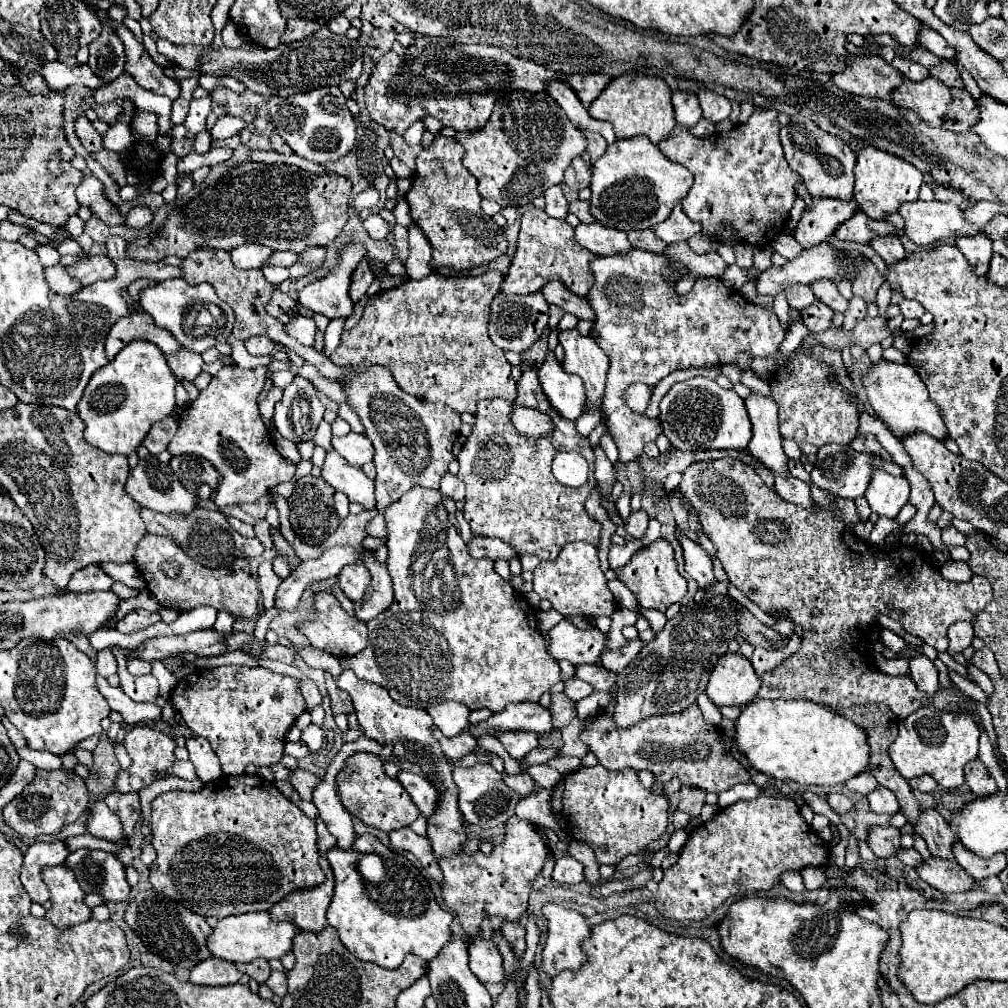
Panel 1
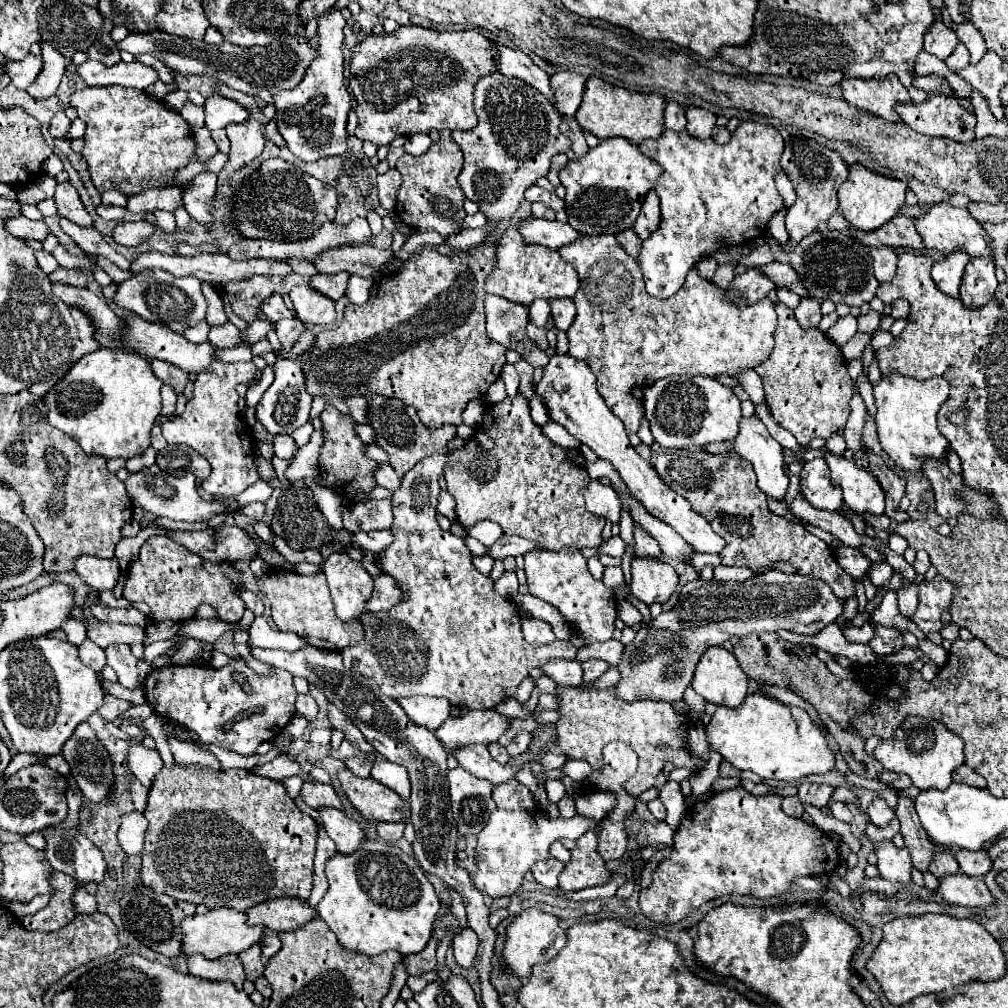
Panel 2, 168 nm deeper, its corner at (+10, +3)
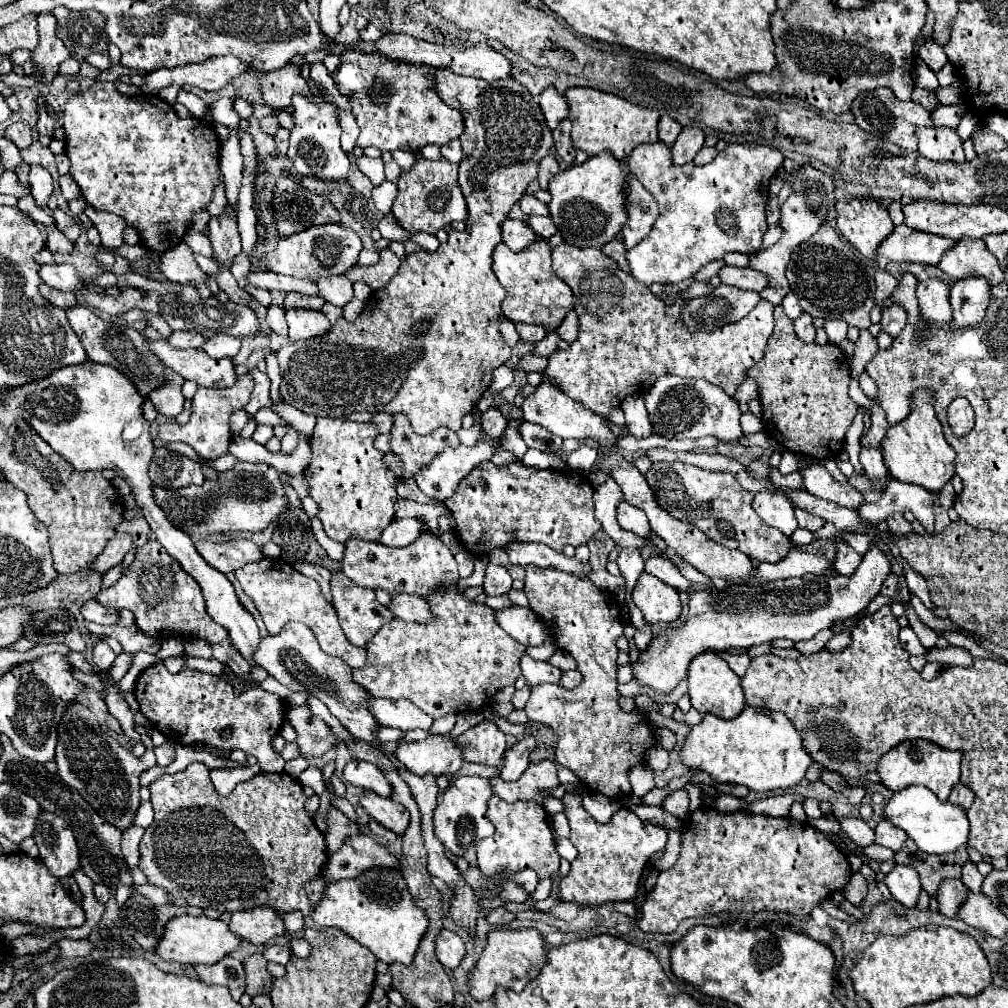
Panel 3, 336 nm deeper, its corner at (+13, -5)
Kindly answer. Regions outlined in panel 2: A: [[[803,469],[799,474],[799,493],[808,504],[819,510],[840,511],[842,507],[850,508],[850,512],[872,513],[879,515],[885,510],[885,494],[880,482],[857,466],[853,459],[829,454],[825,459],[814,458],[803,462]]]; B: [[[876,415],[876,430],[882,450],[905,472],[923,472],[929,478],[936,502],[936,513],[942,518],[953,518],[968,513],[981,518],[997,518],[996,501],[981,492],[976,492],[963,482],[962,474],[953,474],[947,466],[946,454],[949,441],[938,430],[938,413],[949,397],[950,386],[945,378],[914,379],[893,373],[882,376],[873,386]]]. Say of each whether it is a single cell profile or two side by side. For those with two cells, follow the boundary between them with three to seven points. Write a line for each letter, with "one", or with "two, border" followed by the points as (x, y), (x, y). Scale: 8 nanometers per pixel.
A: two, border (825, 459), (824, 462), (828, 468), (829, 479), (841, 490), (842, 502), (845, 506)
B: two, border (945, 459), (929, 458), (922, 466), (923, 471)

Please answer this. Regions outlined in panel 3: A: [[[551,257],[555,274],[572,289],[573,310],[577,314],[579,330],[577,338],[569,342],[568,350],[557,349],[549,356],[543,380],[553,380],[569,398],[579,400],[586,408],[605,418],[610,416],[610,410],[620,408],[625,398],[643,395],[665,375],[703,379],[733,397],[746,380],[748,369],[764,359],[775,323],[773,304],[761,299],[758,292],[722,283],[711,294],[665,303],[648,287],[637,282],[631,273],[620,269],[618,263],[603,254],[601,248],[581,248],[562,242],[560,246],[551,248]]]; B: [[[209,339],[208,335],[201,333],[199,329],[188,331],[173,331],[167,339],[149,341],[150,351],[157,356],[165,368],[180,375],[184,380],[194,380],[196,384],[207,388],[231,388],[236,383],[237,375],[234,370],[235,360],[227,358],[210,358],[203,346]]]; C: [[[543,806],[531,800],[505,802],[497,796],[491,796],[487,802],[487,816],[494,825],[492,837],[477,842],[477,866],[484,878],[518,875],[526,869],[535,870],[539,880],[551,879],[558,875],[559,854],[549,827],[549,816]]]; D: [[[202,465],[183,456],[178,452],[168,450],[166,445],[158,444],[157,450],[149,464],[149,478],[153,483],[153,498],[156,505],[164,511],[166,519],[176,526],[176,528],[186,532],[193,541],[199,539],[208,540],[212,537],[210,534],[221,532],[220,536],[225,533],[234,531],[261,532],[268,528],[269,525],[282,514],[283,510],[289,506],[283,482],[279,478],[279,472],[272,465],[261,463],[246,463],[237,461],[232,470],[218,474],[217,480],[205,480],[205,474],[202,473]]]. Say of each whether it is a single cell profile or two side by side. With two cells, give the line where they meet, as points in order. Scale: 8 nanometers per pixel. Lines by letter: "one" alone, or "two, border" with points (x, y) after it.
A: two, border (688, 299), (680, 313), (681, 319), (691, 330), (706, 331), (740, 319), (761, 299)
B: two, border (167, 339), (178, 348), (202, 349)
C: one
D: two, border (205, 482), (200, 484), (189, 483), (171, 489), (153, 485)

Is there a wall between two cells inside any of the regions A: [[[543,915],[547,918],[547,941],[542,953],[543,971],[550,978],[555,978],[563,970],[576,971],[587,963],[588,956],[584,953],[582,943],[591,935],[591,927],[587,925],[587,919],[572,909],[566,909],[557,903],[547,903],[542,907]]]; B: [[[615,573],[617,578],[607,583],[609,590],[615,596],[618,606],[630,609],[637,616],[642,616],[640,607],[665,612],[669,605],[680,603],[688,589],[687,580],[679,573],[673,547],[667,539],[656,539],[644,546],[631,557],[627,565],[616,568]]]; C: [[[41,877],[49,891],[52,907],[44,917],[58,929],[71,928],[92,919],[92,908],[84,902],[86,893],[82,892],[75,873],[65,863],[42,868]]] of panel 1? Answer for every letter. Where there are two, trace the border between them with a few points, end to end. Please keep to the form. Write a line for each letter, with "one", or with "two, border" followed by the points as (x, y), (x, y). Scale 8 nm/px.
A: one
B: two, border (616, 579), (618, 578), (628, 588), (640, 606)
C: one

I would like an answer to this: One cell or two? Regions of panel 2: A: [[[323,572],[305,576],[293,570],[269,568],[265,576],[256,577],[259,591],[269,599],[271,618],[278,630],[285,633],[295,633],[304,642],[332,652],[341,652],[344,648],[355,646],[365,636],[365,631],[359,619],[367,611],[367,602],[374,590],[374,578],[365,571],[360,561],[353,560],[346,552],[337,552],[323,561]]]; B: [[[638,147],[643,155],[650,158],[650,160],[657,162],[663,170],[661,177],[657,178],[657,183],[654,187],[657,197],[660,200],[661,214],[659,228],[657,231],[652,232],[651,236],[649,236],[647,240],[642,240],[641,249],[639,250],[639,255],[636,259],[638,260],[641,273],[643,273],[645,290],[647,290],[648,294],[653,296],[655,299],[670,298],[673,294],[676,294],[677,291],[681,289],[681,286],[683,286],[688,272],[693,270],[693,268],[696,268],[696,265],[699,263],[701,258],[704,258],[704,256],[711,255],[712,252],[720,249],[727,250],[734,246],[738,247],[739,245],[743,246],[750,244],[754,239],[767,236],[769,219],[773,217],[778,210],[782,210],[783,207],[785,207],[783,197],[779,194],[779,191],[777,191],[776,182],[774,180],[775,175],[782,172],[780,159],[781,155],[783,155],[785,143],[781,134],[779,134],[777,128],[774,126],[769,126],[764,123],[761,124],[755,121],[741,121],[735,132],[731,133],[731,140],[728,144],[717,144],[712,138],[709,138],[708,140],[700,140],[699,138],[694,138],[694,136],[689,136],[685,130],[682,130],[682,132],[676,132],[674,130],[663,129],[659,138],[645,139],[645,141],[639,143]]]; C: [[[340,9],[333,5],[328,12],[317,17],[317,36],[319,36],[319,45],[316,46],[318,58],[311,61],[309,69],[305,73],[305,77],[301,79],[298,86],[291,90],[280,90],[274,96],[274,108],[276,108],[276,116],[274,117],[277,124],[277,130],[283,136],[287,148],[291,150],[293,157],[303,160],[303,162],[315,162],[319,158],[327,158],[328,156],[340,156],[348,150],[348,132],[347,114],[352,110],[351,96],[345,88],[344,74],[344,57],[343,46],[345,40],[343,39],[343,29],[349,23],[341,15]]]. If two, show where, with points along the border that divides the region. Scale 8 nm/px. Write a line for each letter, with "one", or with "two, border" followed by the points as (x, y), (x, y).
A: two, border (322, 572), (333, 602), (335, 614), (343, 621), (358, 619)
B: one
C: one

